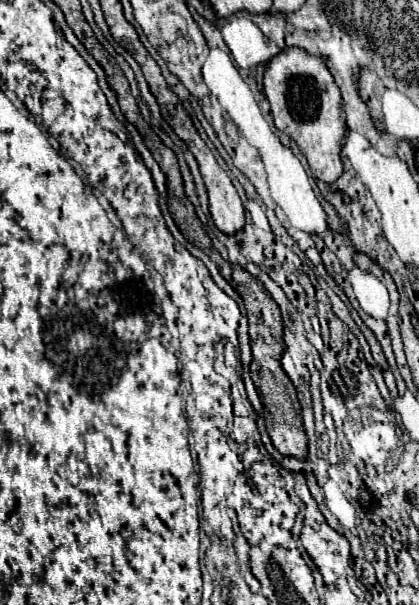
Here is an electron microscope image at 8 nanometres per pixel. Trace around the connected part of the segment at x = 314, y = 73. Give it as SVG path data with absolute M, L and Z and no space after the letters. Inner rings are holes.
M296 47L278 53L266 65L266 73L264 73L264 95L266 95L268 103L270 103L270 113L272 113L272 119L274 119L276 129L280 129L292 141L296 141L296 145L302 149L304 157L308 159L308 165L310 165L312 175L316 179L324 181L324 183L334 183L342 175L340 149L342 149L346 127L344 127L344 121L340 119L340 107L342 107L340 89L334 83L328 67L324 65L324 59L322 57L312 57L306 51L296 49Z

